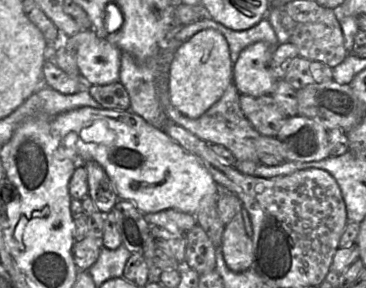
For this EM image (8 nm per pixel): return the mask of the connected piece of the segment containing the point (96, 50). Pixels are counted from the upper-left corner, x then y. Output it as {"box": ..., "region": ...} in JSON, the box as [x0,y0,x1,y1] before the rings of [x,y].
{"box":[65,29,122,85],"region":[[[93,29],[66,37],[65,48],[74,53],[79,73],[87,85],[108,85],[119,81],[122,52],[99,38]]]}

